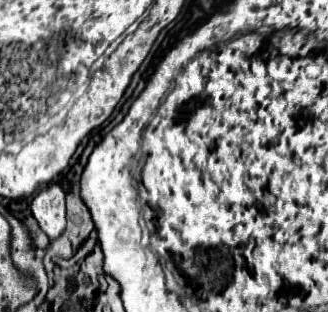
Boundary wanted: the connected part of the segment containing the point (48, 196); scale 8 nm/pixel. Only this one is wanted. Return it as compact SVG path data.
M49 184L39 190L39 194L31 202L31 212L37 218L41 230L51 238L59 238L67 226L65 218L65 192L59 184Z

